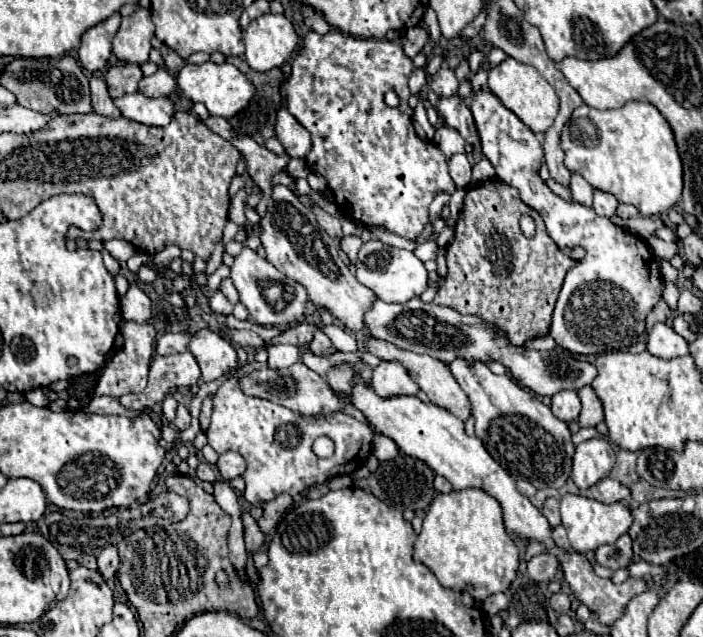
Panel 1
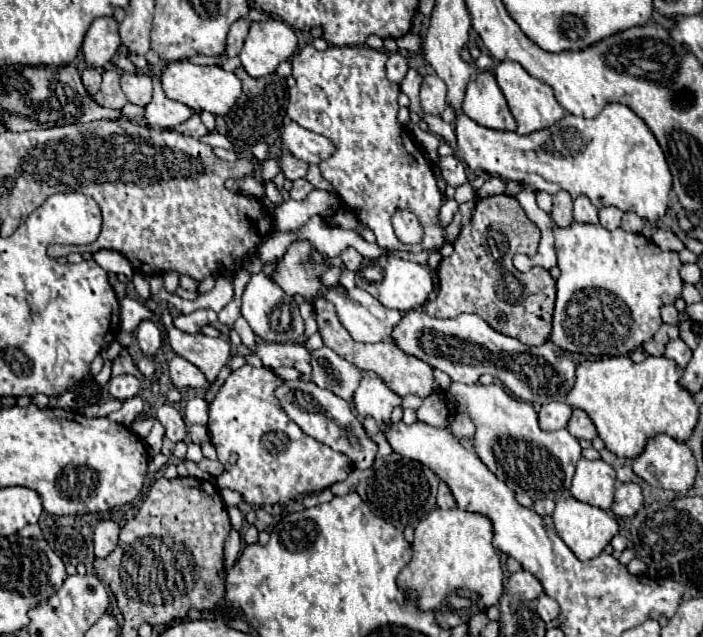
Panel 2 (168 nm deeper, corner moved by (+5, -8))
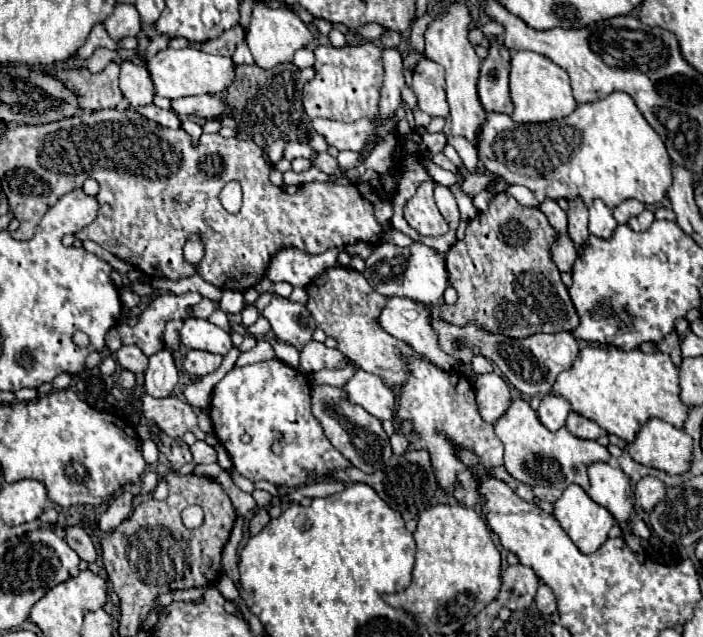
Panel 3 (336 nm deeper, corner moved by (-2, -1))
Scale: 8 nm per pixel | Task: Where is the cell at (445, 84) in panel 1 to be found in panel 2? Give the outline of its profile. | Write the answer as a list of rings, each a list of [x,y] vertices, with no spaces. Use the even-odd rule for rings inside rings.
[[[426,75],[422,79],[420,107],[426,115],[440,115],[446,109],[446,83],[436,75]]]

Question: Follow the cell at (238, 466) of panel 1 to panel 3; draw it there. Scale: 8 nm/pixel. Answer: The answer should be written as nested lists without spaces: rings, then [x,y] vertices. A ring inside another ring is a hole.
[[[195,442],[191,446],[191,454],[195,464],[211,464],[217,462],[217,452],[207,442]]]

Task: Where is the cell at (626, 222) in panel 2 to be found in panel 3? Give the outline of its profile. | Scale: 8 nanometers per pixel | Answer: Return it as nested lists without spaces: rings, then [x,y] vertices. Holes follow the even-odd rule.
[[[645,208],[645,212],[633,216],[627,224],[629,224],[629,228],[635,230],[635,232],[645,232],[645,230],[651,226],[653,220],[655,220],[655,218],[653,218],[653,210],[651,210],[651,208]]]

